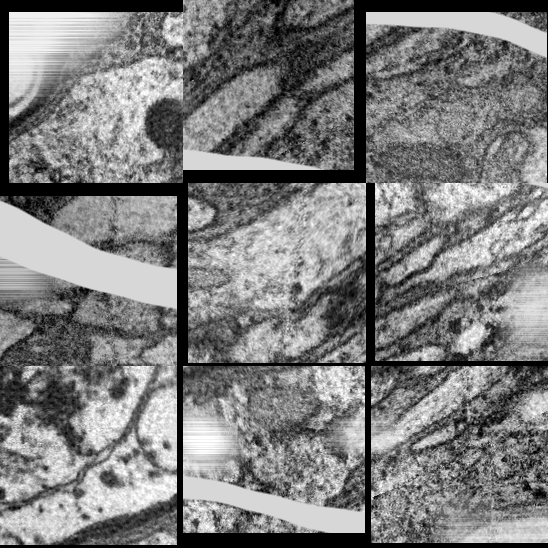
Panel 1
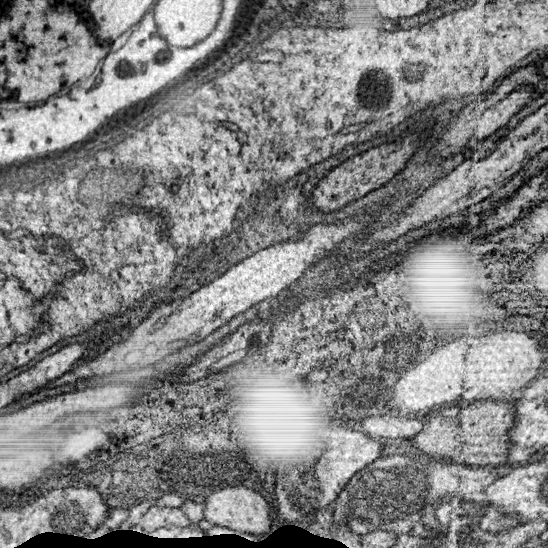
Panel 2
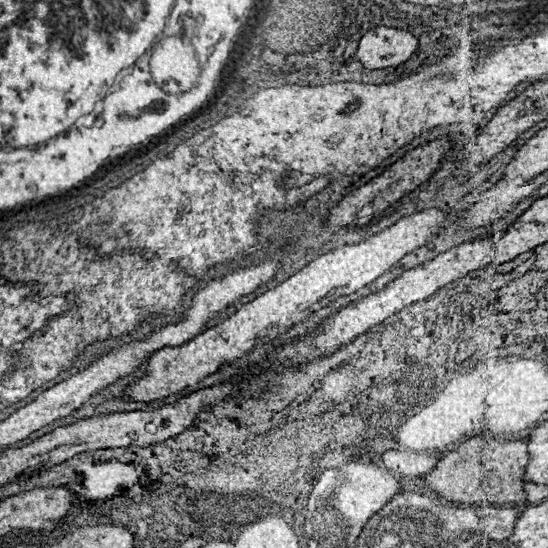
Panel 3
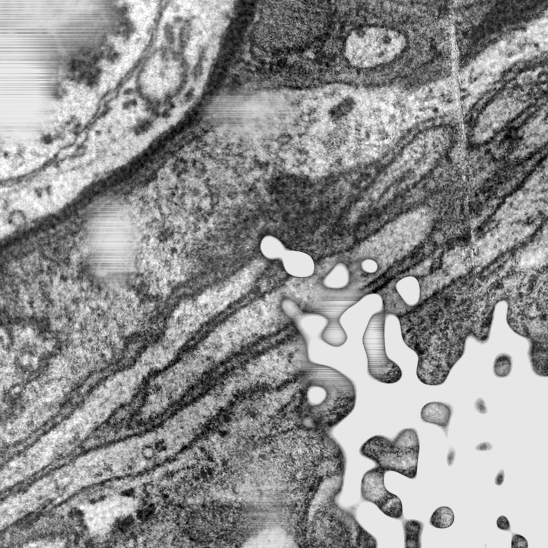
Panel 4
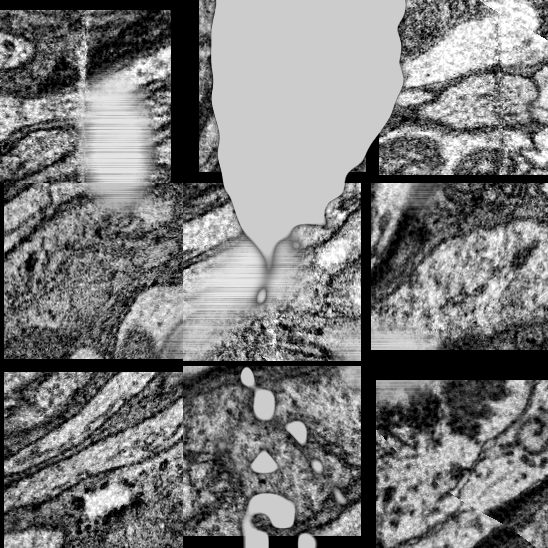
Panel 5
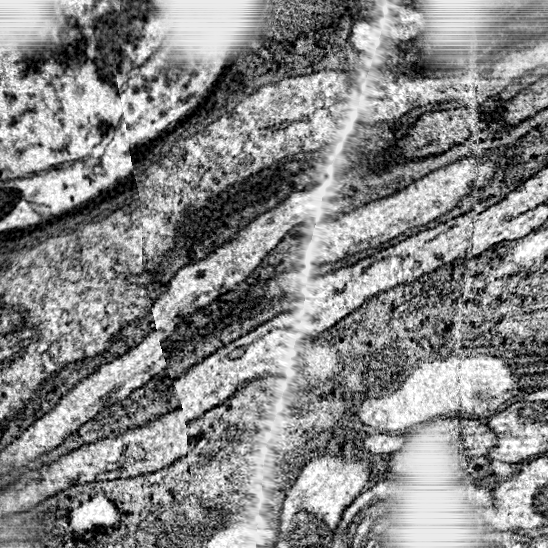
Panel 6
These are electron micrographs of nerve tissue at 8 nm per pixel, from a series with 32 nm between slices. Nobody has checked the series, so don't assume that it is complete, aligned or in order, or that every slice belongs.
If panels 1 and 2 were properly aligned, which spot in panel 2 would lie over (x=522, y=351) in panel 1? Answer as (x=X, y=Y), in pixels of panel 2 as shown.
(x=136, y=461)

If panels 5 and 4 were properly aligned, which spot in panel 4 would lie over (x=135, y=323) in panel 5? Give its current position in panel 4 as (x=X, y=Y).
(x=324, y=509)

